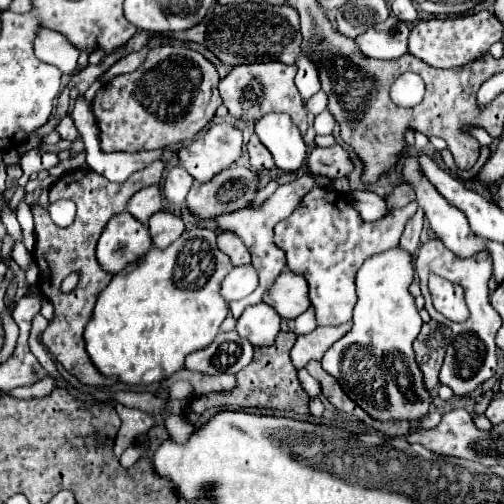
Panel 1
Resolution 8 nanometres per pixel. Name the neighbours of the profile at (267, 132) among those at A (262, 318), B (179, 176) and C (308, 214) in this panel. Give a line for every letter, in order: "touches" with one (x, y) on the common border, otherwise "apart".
A: apart
B: apart
C: apart

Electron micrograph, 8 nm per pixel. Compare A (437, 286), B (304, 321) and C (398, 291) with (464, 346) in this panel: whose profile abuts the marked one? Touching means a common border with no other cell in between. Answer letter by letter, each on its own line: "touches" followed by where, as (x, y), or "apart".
A: touches (433, 303)
B: apart
C: touches (413, 266)

